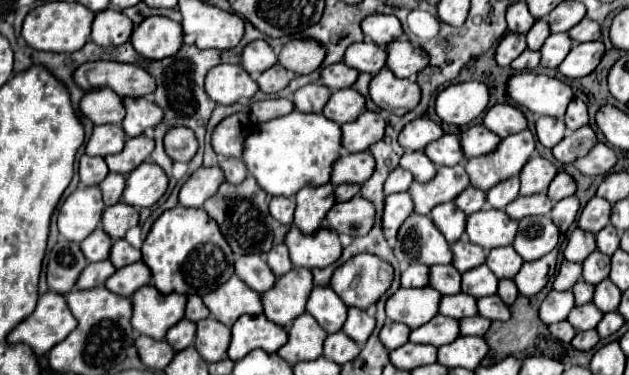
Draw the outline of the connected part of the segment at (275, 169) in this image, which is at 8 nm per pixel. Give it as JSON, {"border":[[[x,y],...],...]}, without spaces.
{"border":[[[297,109],[291,111],[289,115],[261,123],[257,131],[253,131],[245,141],[243,153],[243,161],[249,173],[271,197],[273,195],[291,197],[305,185],[317,187],[329,183],[333,163],[339,157],[341,157],[341,125],[329,121],[321,113],[309,115]]]}

